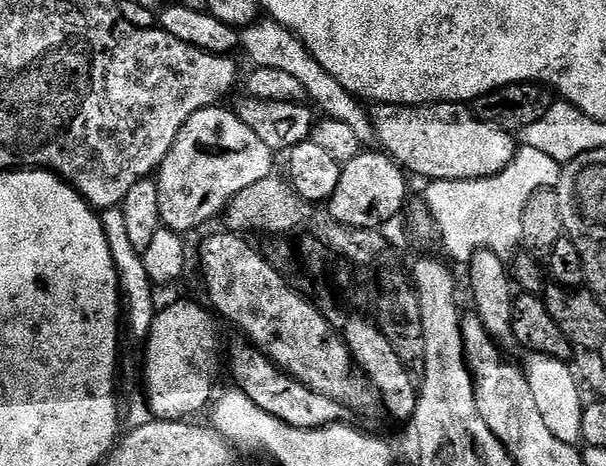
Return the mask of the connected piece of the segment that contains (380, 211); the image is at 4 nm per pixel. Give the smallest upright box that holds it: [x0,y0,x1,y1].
[328,151,410,229]

